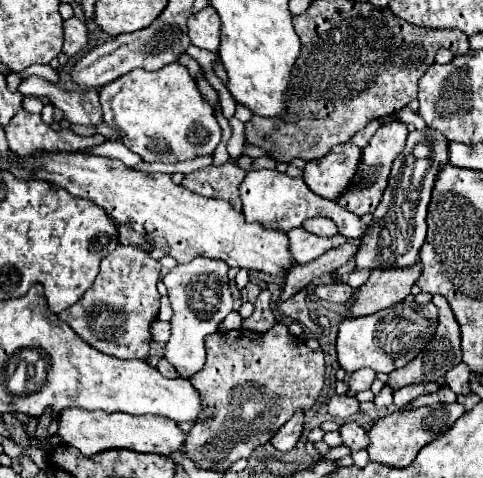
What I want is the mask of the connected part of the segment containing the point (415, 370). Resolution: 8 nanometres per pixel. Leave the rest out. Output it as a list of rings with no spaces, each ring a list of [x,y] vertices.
[[[434,296],[432,302],[436,304],[436,308],[440,308],[436,334],[426,344],[424,352],[420,352],[412,362],[408,362],[408,366],[404,366],[400,370],[394,370],[390,374],[388,386],[392,390],[398,390],[398,388],[408,386],[408,384],[420,384],[420,382],[438,382],[438,384],[444,384],[444,374],[448,370],[452,370],[456,364],[462,362],[462,352],[460,352],[460,326],[456,324],[456,318],[452,316],[452,308],[448,308],[448,302],[444,300],[444,296]]]

